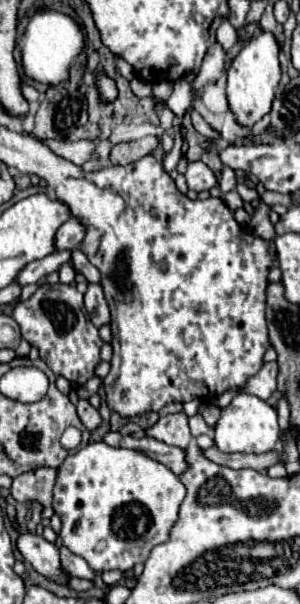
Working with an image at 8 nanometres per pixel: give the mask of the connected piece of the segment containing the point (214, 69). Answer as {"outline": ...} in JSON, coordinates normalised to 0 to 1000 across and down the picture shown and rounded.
{"outline":[[[713,71],[713,78],[687,84],[687,98],[673,101],[673,111],[647,131],[640,154],[653,157],[680,141],[720,137],[753,121],[753,101],[760,101],[760,84],[747,84],[733,71]]]}

